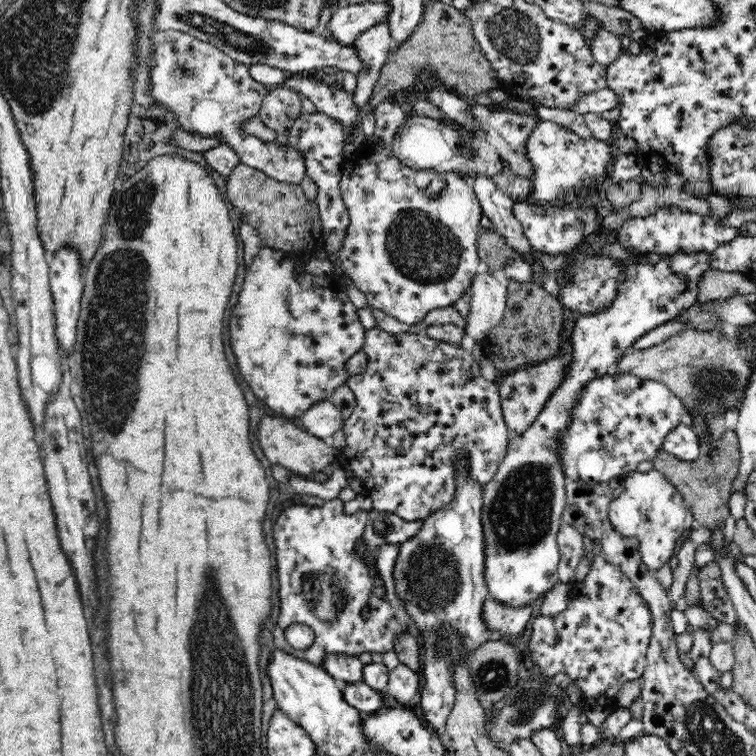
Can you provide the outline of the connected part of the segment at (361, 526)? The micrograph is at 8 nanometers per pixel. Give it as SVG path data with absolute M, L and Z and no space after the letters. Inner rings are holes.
M336 498L318 507L304 504L288 506L278 515L272 528L280 584L280 612L271 630L275 648L316 666L323 666L324 657L328 654L355 657L368 651L384 654L393 648L396 637L408 633L408 628L414 623L395 593L393 574L400 544L382 544L374 552L363 551L365 557L357 555L364 545L369 514L359 510L346 515L342 511L343 503ZM365 561L373 561L373 568L386 588L381 597L372 591L374 576L370 575ZM367 604L371 605L371 613L368 619L363 620L360 611ZM294 623L304 624L314 631L315 639L310 648L298 650L288 644L286 628Z

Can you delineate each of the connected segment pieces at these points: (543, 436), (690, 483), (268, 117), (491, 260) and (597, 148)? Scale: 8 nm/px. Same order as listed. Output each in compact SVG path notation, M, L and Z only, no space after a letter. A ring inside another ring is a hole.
M704 250L677 251L669 256L644 253L640 258L626 258L621 262L622 282L617 284L617 298L604 311L580 315L577 318L570 338L572 360L567 364L567 373L561 385L550 397L538 418L521 435L511 435L494 478L483 487L481 521L485 538L484 582L488 585L488 594L493 600L523 608L524 605L532 605L536 598L559 582L557 568L560 552L556 536L564 523L562 512L566 508L564 486L567 478L560 468L557 439L572 420L573 406L581 398L580 392L584 390L585 383L592 378L610 374L617 364L616 360L626 354L644 334L672 321L697 303L700 278L712 268L711 264L710 252Z
M728 429L712 448L712 453L702 453L694 462L676 458L662 448L658 450L656 458L652 460L652 468L664 474L666 478L682 493L688 509L692 511L696 526L718 530L726 526L730 518L730 505L728 502L732 494L732 482L739 470L741 454L739 442L735 431Z
M271 87L263 98L259 116L268 128L284 130L294 124L298 115L304 112L298 94L288 87Z
M483 229L476 244L479 260L490 267L489 273L492 275L496 270L505 270L509 261L523 259L516 249L508 246L506 238L495 230Z
M540 121L527 142L527 154L535 166L533 191L530 196L536 200L571 199L576 186L592 186L609 174L615 153L610 141L595 137L582 138L553 121Z

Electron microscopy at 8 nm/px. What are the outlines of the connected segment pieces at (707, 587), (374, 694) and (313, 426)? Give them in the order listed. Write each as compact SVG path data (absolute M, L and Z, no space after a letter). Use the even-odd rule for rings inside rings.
M714 562L702 566L697 574L700 581L700 606L706 609L719 622L731 624L735 630L740 621L732 599L722 582L720 567Z
M364 681L341 684L341 687L346 701L360 711L373 713L380 709L401 706L389 694L381 694Z
M331 401L319 402L300 415L300 422L308 433L327 441L330 441L336 430L342 428L344 421L340 410Z

